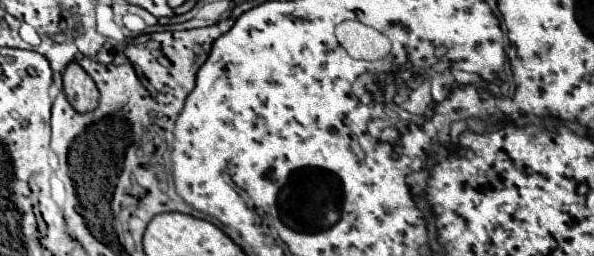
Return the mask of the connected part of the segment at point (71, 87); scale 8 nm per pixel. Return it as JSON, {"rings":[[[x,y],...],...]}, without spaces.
{"rings":[[[75,62],[63,72],[63,92],[77,112],[91,112],[99,104],[99,90],[93,78]]]}

